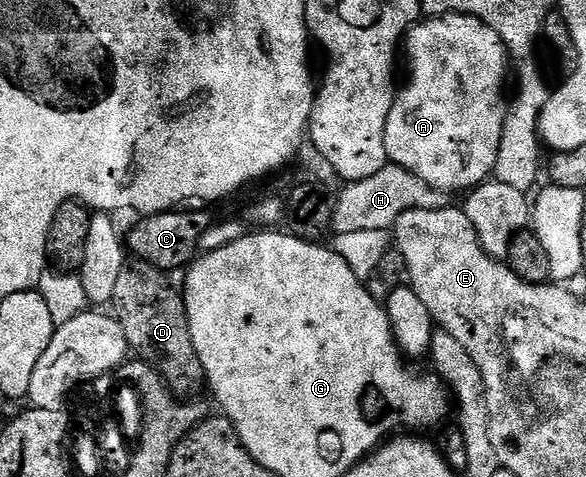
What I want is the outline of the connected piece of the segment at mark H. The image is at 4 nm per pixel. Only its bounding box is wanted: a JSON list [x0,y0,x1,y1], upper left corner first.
[333,163,451,234]

